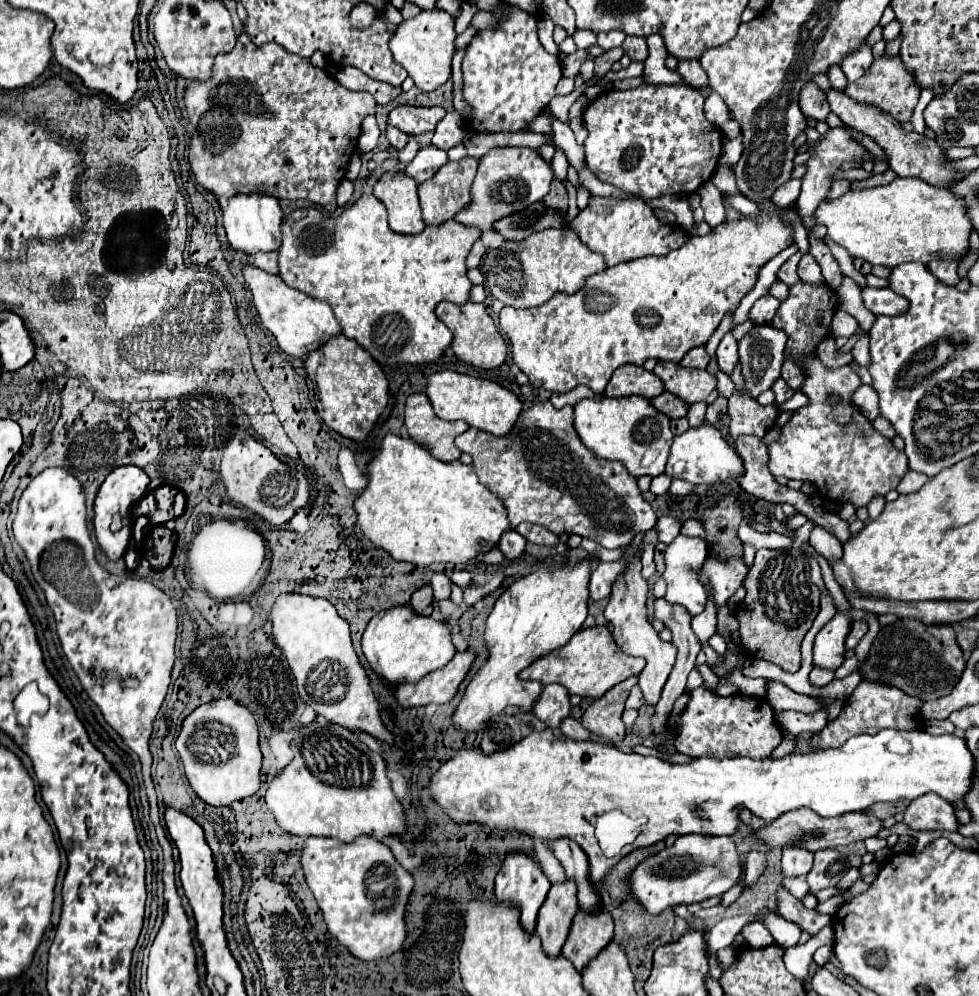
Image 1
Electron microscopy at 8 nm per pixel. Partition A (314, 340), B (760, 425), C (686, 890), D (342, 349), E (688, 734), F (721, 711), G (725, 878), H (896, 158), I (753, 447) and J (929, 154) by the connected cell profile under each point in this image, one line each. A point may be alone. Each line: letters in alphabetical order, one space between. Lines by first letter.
A
B
C G
D
E F
H J
I

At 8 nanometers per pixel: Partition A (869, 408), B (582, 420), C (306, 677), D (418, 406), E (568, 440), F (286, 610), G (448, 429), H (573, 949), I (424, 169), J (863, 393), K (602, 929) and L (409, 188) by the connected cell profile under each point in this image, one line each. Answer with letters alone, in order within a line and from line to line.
A J
B
C F
D G
E
H K
I
L

